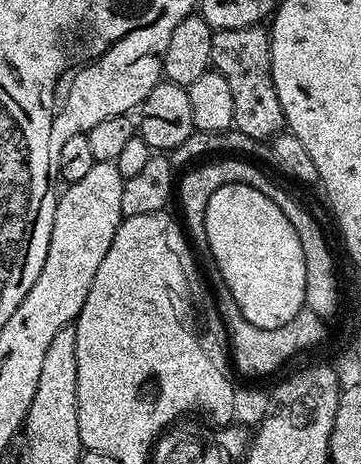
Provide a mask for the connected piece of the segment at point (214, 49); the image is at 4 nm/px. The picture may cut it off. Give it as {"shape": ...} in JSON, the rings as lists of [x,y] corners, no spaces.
{"shape":[[[262,24],[214,30],[211,34],[211,63],[229,83],[233,95],[234,128],[260,143],[276,136],[285,122],[271,78],[271,39],[268,30]]]}

